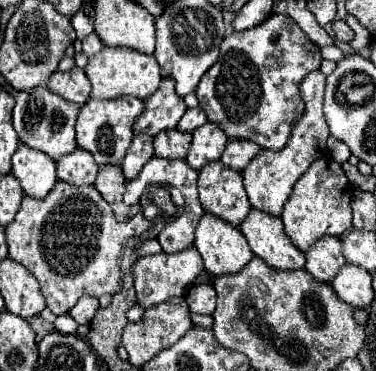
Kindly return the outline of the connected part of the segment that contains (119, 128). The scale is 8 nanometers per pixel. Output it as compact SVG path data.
M89 99L85 105L81 105L77 115L77 145L85 151L93 153L97 165L121 165L129 143L133 139L133 123L143 111L141 99Z

